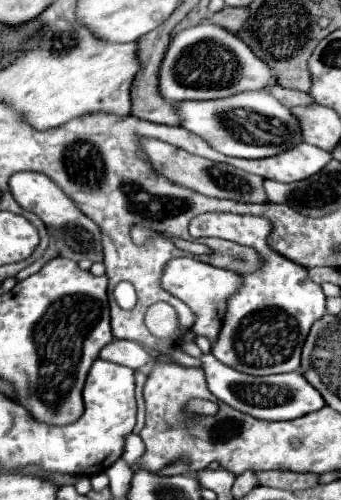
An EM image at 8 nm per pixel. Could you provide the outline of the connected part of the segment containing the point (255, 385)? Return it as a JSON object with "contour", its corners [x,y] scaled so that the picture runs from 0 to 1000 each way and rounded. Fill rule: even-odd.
{"contour":[[[537,684],[525,692],[543,708],[572,712],[595,724],[595,740],[607,752],[613,780],[636,800],[654,800],[677,816],[748,832],[760,840],[865,840],[906,824],[941,820],[953,812],[947,792],[894,760],[883,744],[842,744],[842,748],[801,748],[801,752],[730,752],[677,732],[648,728],[625,708],[595,708],[578,684]]]}

